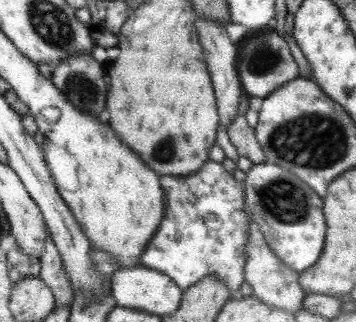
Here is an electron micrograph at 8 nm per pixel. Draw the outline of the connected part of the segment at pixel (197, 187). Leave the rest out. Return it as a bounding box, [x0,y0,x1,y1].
[138,160,248,297]

